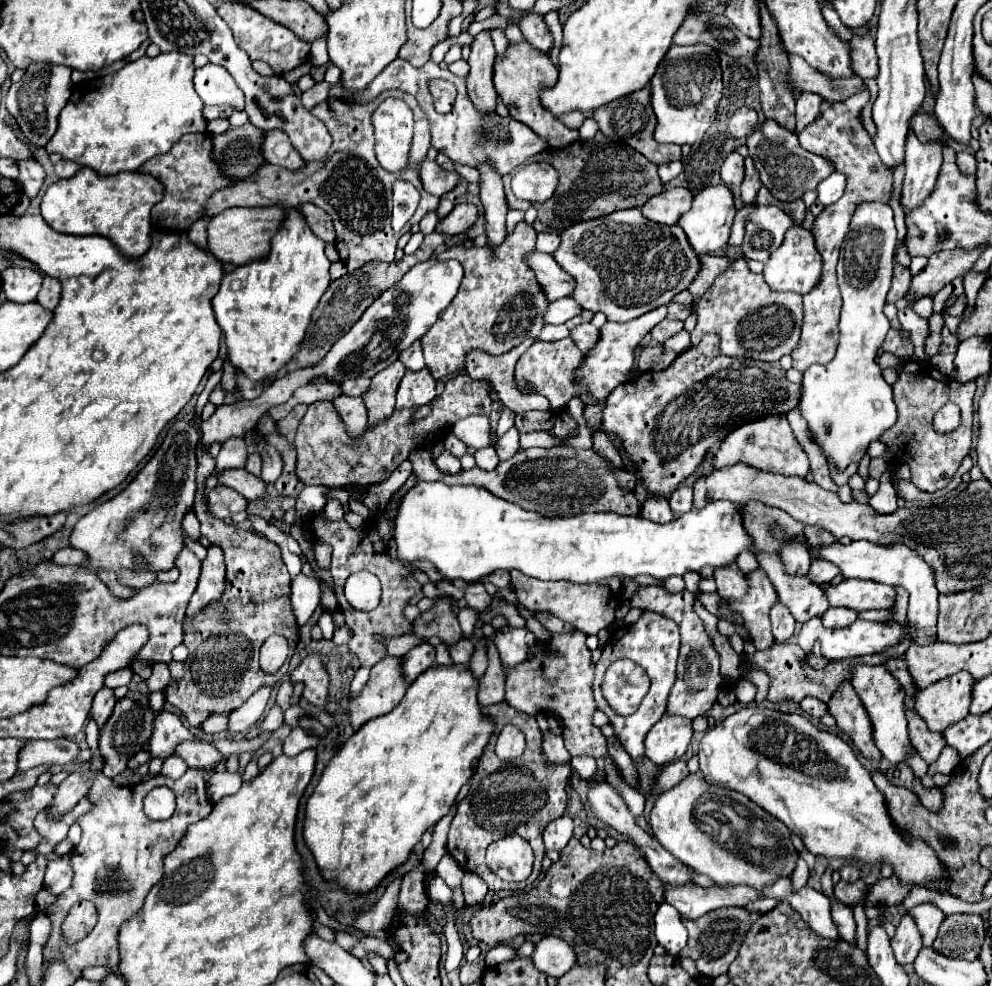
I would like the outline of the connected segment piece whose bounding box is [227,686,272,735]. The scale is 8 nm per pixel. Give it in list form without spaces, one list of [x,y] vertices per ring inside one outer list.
[[[264,686],[255,691],[255,695],[251,695],[247,699],[247,703],[243,703],[239,709],[235,709],[229,717],[229,729],[227,733],[231,735],[237,735],[237,733],[245,733],[247,729],[251,729],[259,717],[263,715],[265,707],[269,701],[272,688],[269,686]]]

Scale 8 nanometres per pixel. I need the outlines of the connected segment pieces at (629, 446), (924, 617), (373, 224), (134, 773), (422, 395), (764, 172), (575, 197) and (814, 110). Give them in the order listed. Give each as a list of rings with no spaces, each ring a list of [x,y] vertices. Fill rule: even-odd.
[[[705,334],[698,345],[679,353],[673,365],[669,365],[665,371],[645,371],[639,377],[621,383],[621,387],[615,387],[607,397],[603,427],[607,433],[617,433],[623,439],[625,451],[643,475],[649,495],[665,499],[671,497],[677,485],[705,459],[707,449],[723,441],[725,435],[735,427],[765,415],[785,415],[787,411],[799,407],[801,385],[787,381],[779,363],[721,355],[719,342],[717,334]]]
[[[777,525],[771,527],[773,537],[781,543],[781,545],[793,545],[793,543],[801,543],[807,547],[807,551],[811,555],[817,555],[833,565],[837,565],[841,569],[843,577],[855,577],[855,579],[869,579],[869,581],[877,581],[877,583],[887,583],[887,585],[901,585],[911,593],[909,599],[909,627],[911,627],[911,635],[913,641],[917,645],[933,645],[937,641],[937,615],[939,615],[939,607],[937,607],[937,587],[935,587],[935,579],[933,579],[933,571],[931,567],[927,567],[927,563],[923,563],[923,559],[919,559],[919,555],[915,551],[911,551],[909,547],[877,547],[873,543],[863,543],[863,541],[853,541],[849,545],[843,545],[839,541],[833,541],[831,545],[823,545],[819,549],[813,549],[813,545],[807,541],[807,537],[797,535],[797,537],[789,537],[783,529],[779,529]]]
[[[399,89],[383,91],[379,97],[375,97],[367,105],[349,105],[343,99],[325,99],[323,103],[313,107],[311,113],[327,125],[327,129],[333,137],[331,155],[327,157],[327,161],[307,163],[299,171],[287,171],[279,165],[263,165],[251,177],[215,191],[215,195],[211,195],[211,199],[207,199],[207,203],[203,207],[203,217],[213,217],[213,215],[217,215],[229,207],[271,207],[271,205],[279,205],[281,209],[287,211],[287,209],[299,207],[303,203],[313,203],[331,215],[335,231],[337,231],[335,247],[339,251],[341,263],[351,273],[355,269],[367,265],[369,261],[391,263],[399,237],[403,233],[407,233],[415,223],[419,223],[427,213],[431,213],[431,211],[437,213],[437,207],[439,207],[439,197],[427,195],[427,191],[421,189],[423,185],[421,185],[419,175],[417,175],[417,165],[425,157],[425,153],[431,145],[429,143],[431,137],[429,137],[427,117],[423,115],[415,97],[405,93],[405,91],[399,91]],[[387,97],[403,99],[413,109],[413,115],[415,115],[415,131],[413,131],[413,141],[411,141],[409,169],[397,171],[393,175],[379,165],[375,151],[373,151],[375,139],[373,139],[371,115],[377,109],[377,105]],[[395,179],[405,179],[405,181],[413,183],[417,187],[417,191],[421,193],[421,203],[417,207],[417,215],[413,215],[409,219],[409,223],[405,225],[405,229],[401,233],[395,233],[391,229],[391,201],[389,201],[389,197],[391,197],[391,183]]]
[[[149,762],[143,764],[142,766],[136,768],[136,769],[130,769],[127,768],[123,773],[117,775],[115,777],[115,780],[117,783],[121,783],[125,786],[127,785],[134,785],[135,783],[139,783],[141,780],[141,777],[148,772],[148,766]]]
[[[427,369],[419,371],[419,375],[403,375],[399,391],[397,391],[397,409],[403,407],[419,407],[431,403],[435,399],[435,379]]]
[[[763,119],[757,129],[747,137],[745,145],[749,147],[749,157],[753,159],[753,165],[761,177],[761,183],[779,201],[801,199],[805,191],[815,191],[817,185],[835,171],[829,159],[821,155],[811,155],[811,151],[805,151],[799,145],[799,139],[795,133],[787,131],[785,127],[779,127],[771,119]]]
[[[601,131],[595,139],[571,143],[563,149],[547,149],[541,153],[547,163],[559,171],[559,187],[555,195],[543,203],[535,203],[539,221],[549,231],[563,231],[579,221],[597,219],[619,209],[643,207],[643,203],[663,191],[663,183],[657,175],[657,165],[645,159],[633,147],[607,139]]]
[[[803,91],[801,97],[797,99],[797,131],[801,131],[805,125],[813,123],[819,115],[823,99],[817,93],[807,93]]]

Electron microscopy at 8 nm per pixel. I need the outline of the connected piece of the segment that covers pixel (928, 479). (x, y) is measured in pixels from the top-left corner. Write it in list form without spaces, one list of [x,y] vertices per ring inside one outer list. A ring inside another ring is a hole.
[[[883,353],[879,357],[881,369],[895,369],[899,373],[897,383],[893,385],[893,399],[897,405],[897,421],[891,429],[887,429],[881,435],[881,443],[887,445],[887,451],[883,457],[873,459],[869,465],[869,477],[879,479],[883,471],[893,463],[901,461],[907,463],[911,469],[911,481],[927,493],[933,493],[937,489],[943,489],[953,475],[957,473],[957,467],[967,457],[971,449],[971,425],[973,425],[973,395],[975,395],[975,383],[959,385],[955,379],[939,373],[929,361],[917,361],[907,359],[899,361],[893,353]],[[945,403],[957,403],[961,407],[963,423],[961,427],[951,435],[939,435],[933,431],[933,415],[945,405]]]

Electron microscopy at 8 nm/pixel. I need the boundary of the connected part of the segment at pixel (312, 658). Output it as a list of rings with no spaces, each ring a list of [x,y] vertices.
[[[311,653],[305,657],[305,661],[289,673],[291,683],[305,683],[303,697],[315,705],[315,707],[325,707],[327,703],[327,689],[329,689],[329,675],[319,661],[317,653]]]

